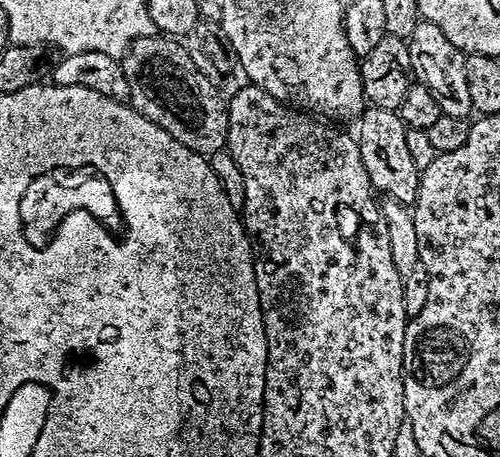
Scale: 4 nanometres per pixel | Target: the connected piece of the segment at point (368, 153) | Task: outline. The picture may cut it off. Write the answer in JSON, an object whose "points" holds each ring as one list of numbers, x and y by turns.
{"points":[[372,105,364,108,357,118,359,133,357,140,361,151,361,163,365,163,365,171,371,180,372,190,379,189,386,198,399,201,408,207,414,206,415,196,419,190,420,169,413,158,409,156,409,143,407,142,407,126,399,118,394,109]]}

